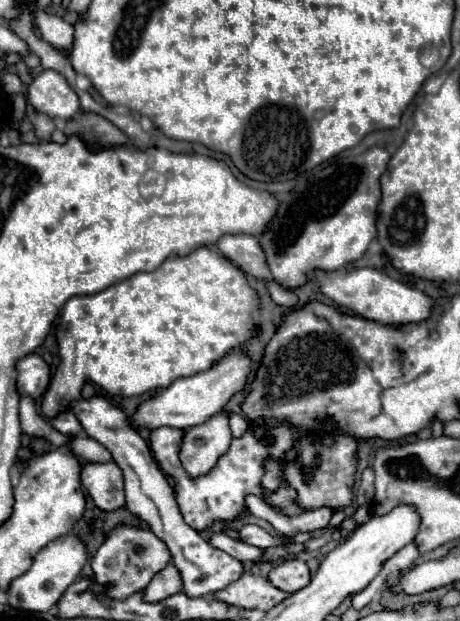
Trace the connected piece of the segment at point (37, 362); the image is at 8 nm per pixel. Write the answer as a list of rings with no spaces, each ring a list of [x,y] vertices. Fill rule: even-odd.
[[[28,354],[16,364],[16,390],[34,400],[40,400],[50,382],[50,368],[38,354]]]

